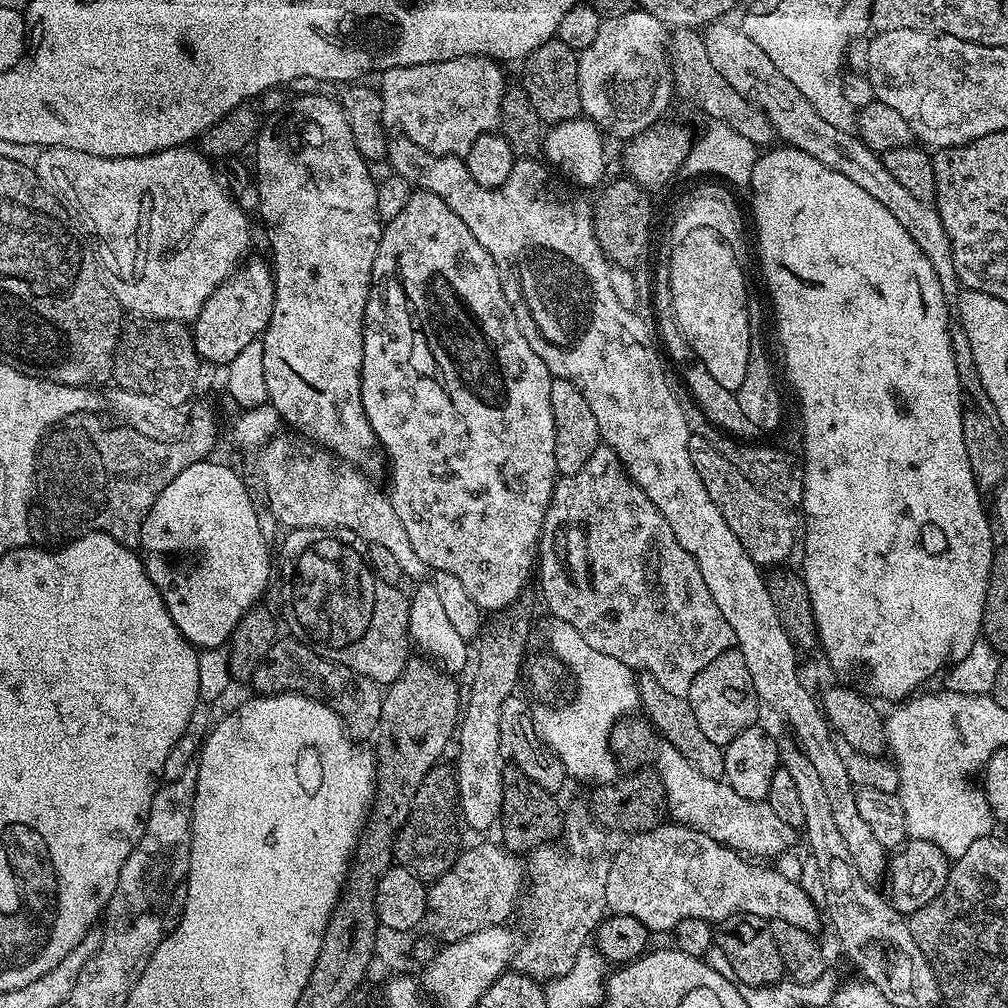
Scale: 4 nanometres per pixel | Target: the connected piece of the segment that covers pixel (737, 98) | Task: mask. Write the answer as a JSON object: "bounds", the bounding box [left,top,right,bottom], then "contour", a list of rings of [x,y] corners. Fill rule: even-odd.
{"bounds":[670,29,774,146],"contour":[[[675,29],[670,36],[670,48],[674,53],[674,88],[679,99],[681,96],[682,99],[689,100],[694,107],[701,108],[709,116],[709,121],[733,128],[751,144],[768,146],[773,143],[774,133],[770,118],[766,118],[766,114],[757,104],[738,94],[738,90],[734,90],[734,86],[730,86],[730,82],[726,82],[722,74],[718,74],[714,62],[710,62],[704,37],[697,29]]]}

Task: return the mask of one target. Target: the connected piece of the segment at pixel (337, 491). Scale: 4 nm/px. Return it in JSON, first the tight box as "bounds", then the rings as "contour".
{"bounds":[256,434,430,582],"contour":[[[299,434],[284,435],[273,436],[267,444],[257,451],[260,453],[256,456],[256,472],[260,475],[264,496],[269,500],[269,510],[285,524],[285,529],[341,528],[342,530],[350,530],[369,545],[377,544],[383,549],[390,550],[390,553],[394,554],[395,561],[401,567],[403,575],[408,580],[410,578],[412,582],[423,581],[429,575],[430,569],[428,565],[422,562],[422,558],[418,558],[409,536],[406,535],[406,526],[402,526],[402,521],[398,518],[398,513],[394,511],[392,503],[388,501],[387,495],[381,489],[379,492],[368,481],[371,479],[355,464],[351,464],[349,460],[335,456],[328,449],[321,448],[313,440],[306,440]]]}

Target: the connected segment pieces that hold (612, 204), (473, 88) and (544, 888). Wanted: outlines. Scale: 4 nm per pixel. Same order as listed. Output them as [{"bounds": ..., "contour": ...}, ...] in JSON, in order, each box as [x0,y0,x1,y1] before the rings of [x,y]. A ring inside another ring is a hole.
[{"bounds":[592,178,654,268],"contour":[[[627,178],[612,180],[599,189],[600,197],[592,208],[592,225],[602,246],[604,256],[617,268],[627,268],[637,264],[637,257],[645,246],[645,232],[654,226],[652,220],[652,200],[647,191]],[[605,187],[605,188],[604,188]],[[604,188],[604,189],[603,189]]]},{"bounds":[378,56,506,156],"contour":[[[459,56],[446,62],[430,62],[422,66],[398,66],[379,73],[378,91],[384,107],[383,119],[393,124],[399,135],[410,142],[422,146],[435,156],[467,156],[474,138],[487,132],[495,132],[500,127],[500,107],[502,94],[506,91],[504,72],[499,63],[487,56]]]},{"bounds":[510,804,610,982],"contour":[[[580,804],[566,808],[562,816],[561,840],[532,849],[526,860],[528,885],[521,897],[520,914],[528,918],[532,926],[517,947],[510,966],[513,971],[537,982],[549,982],[566,974],[607,913],[610,836],[585,808]]]}]

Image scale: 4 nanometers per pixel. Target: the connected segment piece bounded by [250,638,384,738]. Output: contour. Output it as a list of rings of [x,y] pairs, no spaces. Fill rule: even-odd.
[[[276,639],[270,654],[266,654],[266,658],[260,663],[258,670],[254,670],[250,681],[251,687],[256,687],[255,691],[265,696],[279,696],[281,692],[296,692],[300,696],[309,696],[311,700],[323,700],[340,715],[345,728],[353,737],[364,738],[360,736],[368,735],[368,737],[371,737],[379,729],[380,719],[382,718],[384,697],[381,685],[374,683],[370,678],[366,678],[354,670],[350,670],[346,666],[342,666],[338,662],[322,658],[314,650],[310,650],[310,646],[306,646],[301,640],[287,639]]]

